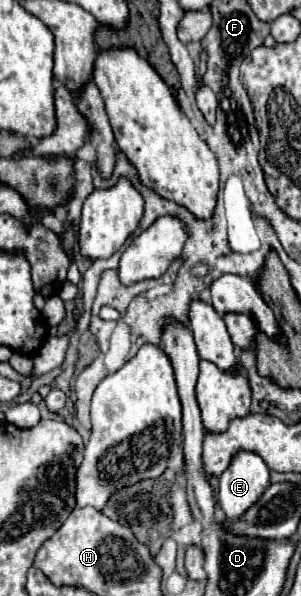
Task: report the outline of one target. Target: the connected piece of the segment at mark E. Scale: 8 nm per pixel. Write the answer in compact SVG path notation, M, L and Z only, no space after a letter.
M242 451L218 477L218 501L228 521L238 521L270 485L270 471L260 455Z

